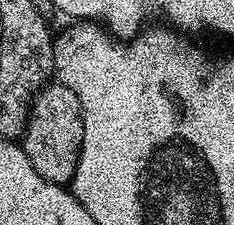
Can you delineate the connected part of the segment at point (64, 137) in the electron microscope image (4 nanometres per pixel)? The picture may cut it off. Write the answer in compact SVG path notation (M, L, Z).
M48 83L34 97L30 118L20 138L23 151L32 167L44 179L66 187L73 182L76 163L80 159L80 147L84 139L84 119L80 111L80 99L73 91L57 83Z

